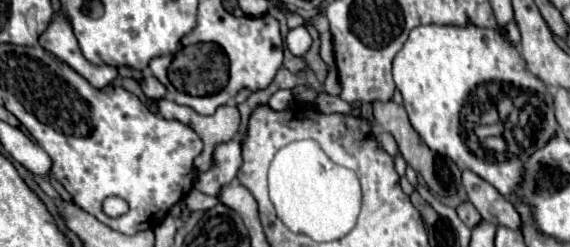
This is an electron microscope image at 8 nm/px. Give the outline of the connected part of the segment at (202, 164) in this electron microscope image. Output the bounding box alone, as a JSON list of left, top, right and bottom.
[158,100,240,172]

